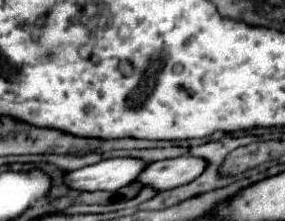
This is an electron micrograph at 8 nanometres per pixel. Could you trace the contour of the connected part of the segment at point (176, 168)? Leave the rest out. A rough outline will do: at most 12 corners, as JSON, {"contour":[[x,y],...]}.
{"contour":[[186,155],[150,163],[138,181],[166,191],[204,173],[200,157]]}

